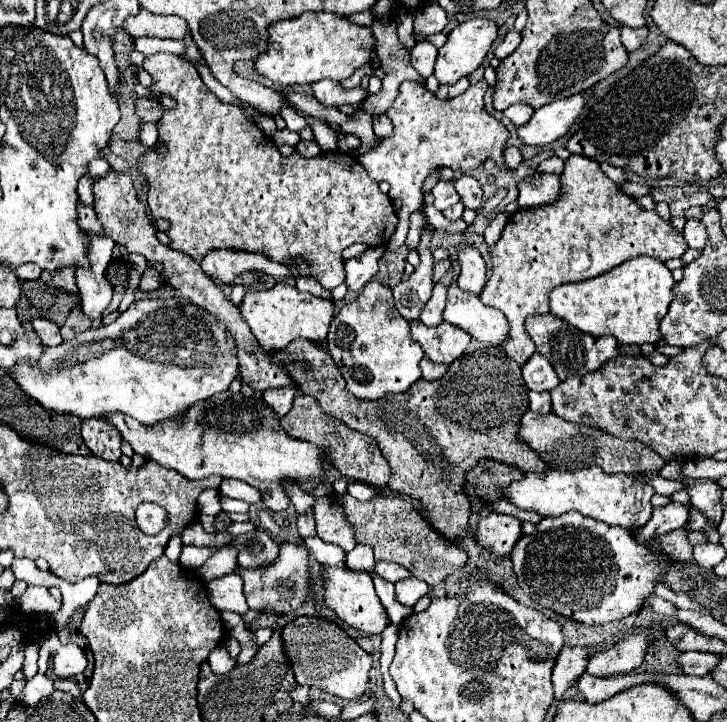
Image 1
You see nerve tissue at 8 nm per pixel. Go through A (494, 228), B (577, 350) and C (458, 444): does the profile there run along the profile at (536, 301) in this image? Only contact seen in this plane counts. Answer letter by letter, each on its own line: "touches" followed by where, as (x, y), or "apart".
A: touches (500, 234)
B: touches (527, 331)
C: touches (509, 356)

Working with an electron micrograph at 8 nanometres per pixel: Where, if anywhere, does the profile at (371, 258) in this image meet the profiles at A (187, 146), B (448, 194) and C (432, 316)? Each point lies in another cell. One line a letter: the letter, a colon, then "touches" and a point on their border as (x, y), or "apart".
A: touches (343, 272)
B: apart
C: apart

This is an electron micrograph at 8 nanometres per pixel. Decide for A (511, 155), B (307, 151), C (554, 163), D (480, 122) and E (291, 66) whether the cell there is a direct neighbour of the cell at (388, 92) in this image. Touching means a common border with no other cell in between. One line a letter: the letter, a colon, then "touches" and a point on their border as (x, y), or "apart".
A: apart
B: apart
C: apart
D: touches (398, 90)
E: touches (373, 37)

